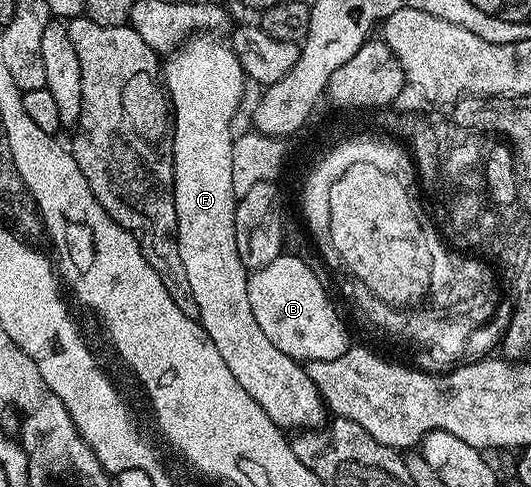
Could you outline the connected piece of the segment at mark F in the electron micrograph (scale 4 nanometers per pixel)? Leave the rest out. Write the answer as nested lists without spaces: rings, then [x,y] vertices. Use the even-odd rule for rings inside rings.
[[[199,33],[187,39],[179,50],[165,56],[164,66],[160,71],[160,78],[166,88],[168,102],[172,108],[174,200],[176,201],[176,225],[178,226],[180,261],[184,261],[184,274],[188,277],[188,285],[192,285],[192,297],[198,306],[197,320],[201,323],[204,333],[208,333],[208,337],[212,337],[212,341],[216,345],[216,353],[220,353],[220,357],[224,357],[224,365],[228,365],[228,370],[232,372],[232,377],[236,377],[236,381],[240,381],[240,386],[248,392],[248,397],[252,397],[252,401],[256,401],[256,405],[260,405],[260,409],[264,409],[264,413],[268,413],[268,417],[272,417],[272,421],[278,427],[283,429],[289,429],[289,427],[298,427],[294,429],[317,429],[327,422],[328,412],[326,404],[322,402],[320,393],[316,389],[316,385],[312,385],[312,377],[308,377],[303,364],[299,363],[297,359],[288,357],[288,353],[280,353],[280,349],[276,349],[276,345],[272,345],[272,341],[268,341],[268,337],[264,337],[260,325],[256,325],[256,317],[252,317],[252,301],[248,301],[248,285],[246,284],[248,270],[241,263],[240,255],[236,249],[236,213],[234,212],[236,196],[232,187],[232,149],[235,136],[230,135],[232,120],[238,114],[248,77],[242,72],[240,61],[234,56],[229,46],[225,42],[217,43],[214,39],[217,38],[206,33]]]

